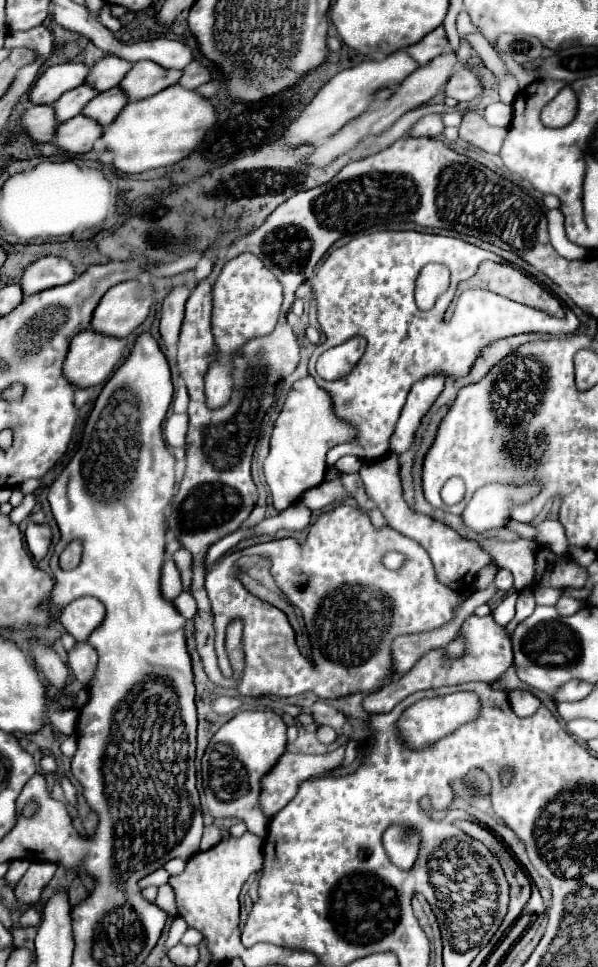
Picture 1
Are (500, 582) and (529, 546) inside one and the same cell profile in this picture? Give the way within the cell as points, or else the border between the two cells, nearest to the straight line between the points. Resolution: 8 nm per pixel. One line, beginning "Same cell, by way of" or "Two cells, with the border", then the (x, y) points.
Two cells, with the border (500, 569), (507, 569), (509, 570), (509, 572), (511, 572), (511, 574), (513, 574), (514, 591)

